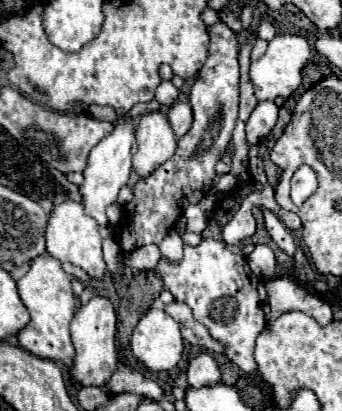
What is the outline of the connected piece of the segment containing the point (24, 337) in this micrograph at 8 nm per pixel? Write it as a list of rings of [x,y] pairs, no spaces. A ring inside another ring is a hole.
[[[40,255],[34,259],[30,271],[18,281],[18,285],[22,285],[22,303],[30,311],[30,323],[22,327],[16,335],[18,345],[36,357],[56,361],[70,369],[76,349],[72,345],[68,325],[78,307],[78,299],[72,293],[70,277],[64,273],[60,261],[56,261],[54,257]]]

